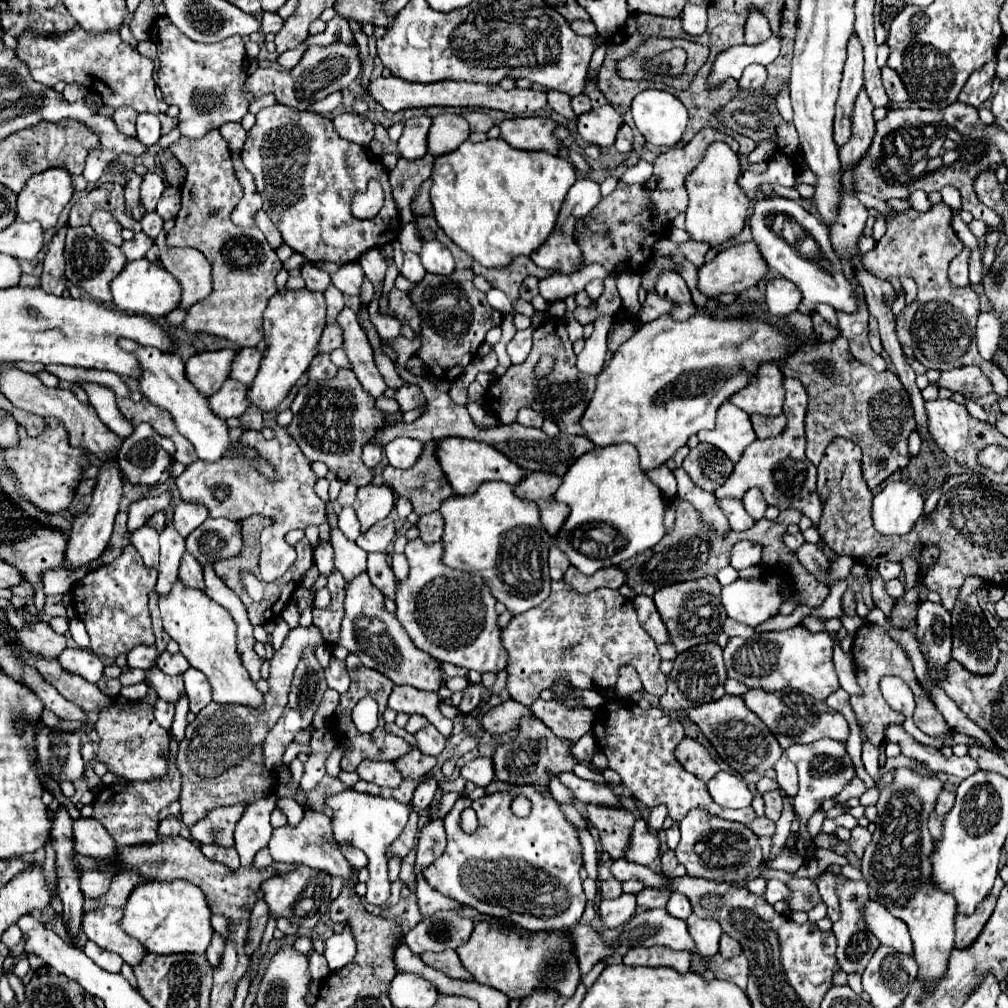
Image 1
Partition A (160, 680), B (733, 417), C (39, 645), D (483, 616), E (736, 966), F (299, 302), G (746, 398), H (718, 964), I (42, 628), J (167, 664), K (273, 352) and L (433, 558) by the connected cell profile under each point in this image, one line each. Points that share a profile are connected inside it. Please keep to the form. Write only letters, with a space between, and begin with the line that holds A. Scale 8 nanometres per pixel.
A
B
C I
D L
E H
F K
G
J

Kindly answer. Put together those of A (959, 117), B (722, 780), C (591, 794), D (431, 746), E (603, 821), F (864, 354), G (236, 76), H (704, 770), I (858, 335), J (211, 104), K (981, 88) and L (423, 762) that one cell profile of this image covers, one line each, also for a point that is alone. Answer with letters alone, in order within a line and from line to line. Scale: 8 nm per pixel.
A
B
C
D
E
F I
G J
H
K
L

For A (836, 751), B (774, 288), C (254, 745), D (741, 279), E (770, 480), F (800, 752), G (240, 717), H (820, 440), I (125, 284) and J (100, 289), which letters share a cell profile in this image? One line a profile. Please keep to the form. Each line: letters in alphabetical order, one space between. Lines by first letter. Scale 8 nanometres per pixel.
A F
B
C G
D
E
H
I
J

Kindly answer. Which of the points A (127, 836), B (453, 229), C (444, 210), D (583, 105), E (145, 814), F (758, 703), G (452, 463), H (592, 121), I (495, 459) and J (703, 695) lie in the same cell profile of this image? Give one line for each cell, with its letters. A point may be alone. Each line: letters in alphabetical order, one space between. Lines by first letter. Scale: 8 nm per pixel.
A E
B C
D
F
G I
H
J

